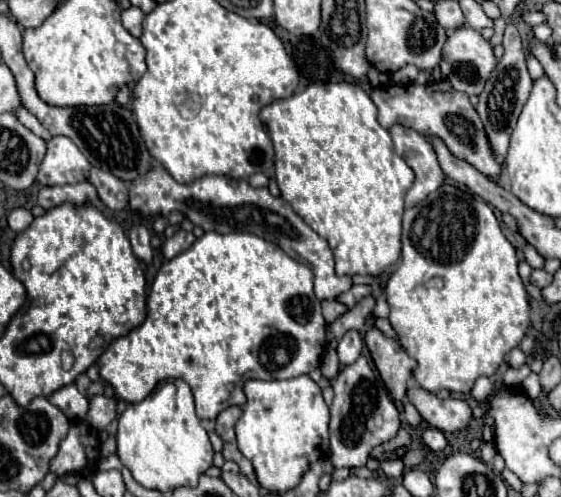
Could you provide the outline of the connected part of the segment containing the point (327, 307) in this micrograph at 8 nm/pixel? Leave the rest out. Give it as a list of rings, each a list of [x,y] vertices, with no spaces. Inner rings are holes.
[[[324,301],[322,303],[322,313],[324,313],[324,319],[328,321],[328,323],[334,323],[342,313],[346,313],[348,311],[348,307],[346,305],[342,305],[340,301]]]

